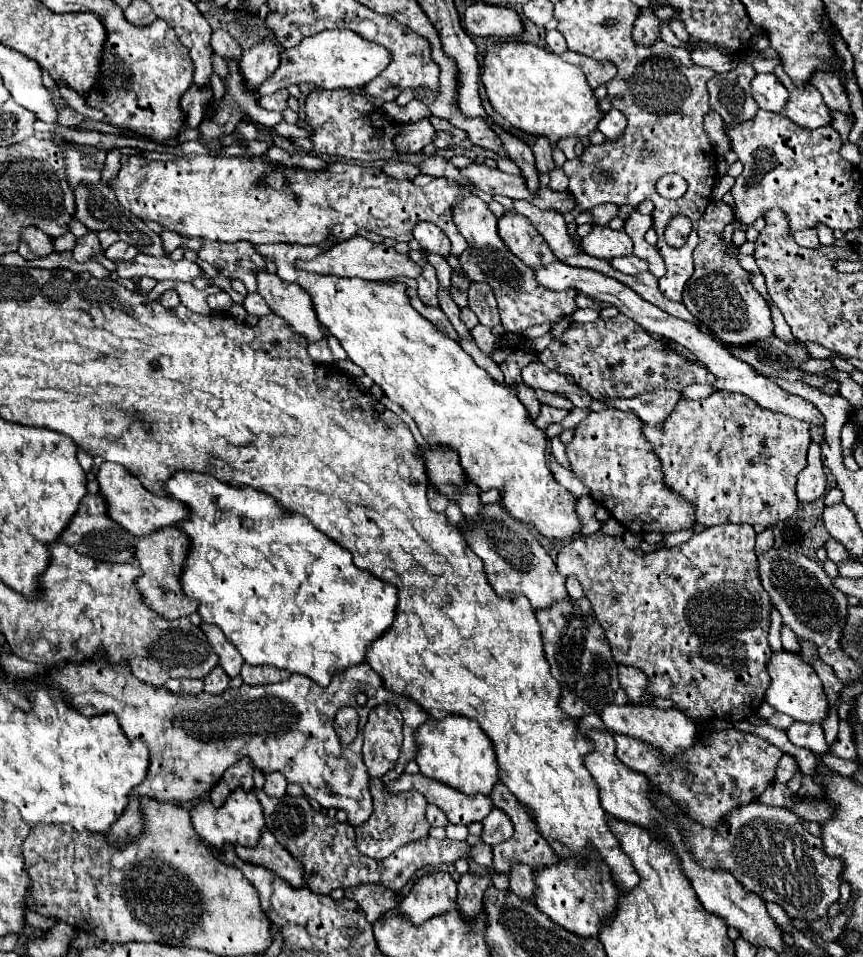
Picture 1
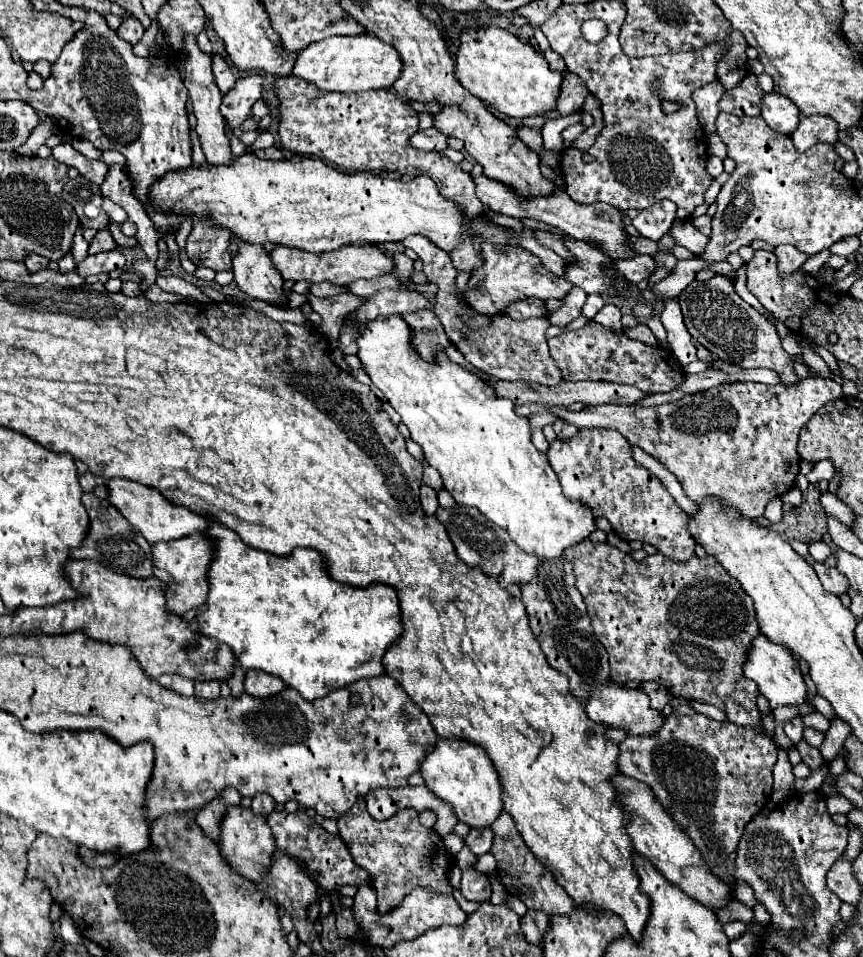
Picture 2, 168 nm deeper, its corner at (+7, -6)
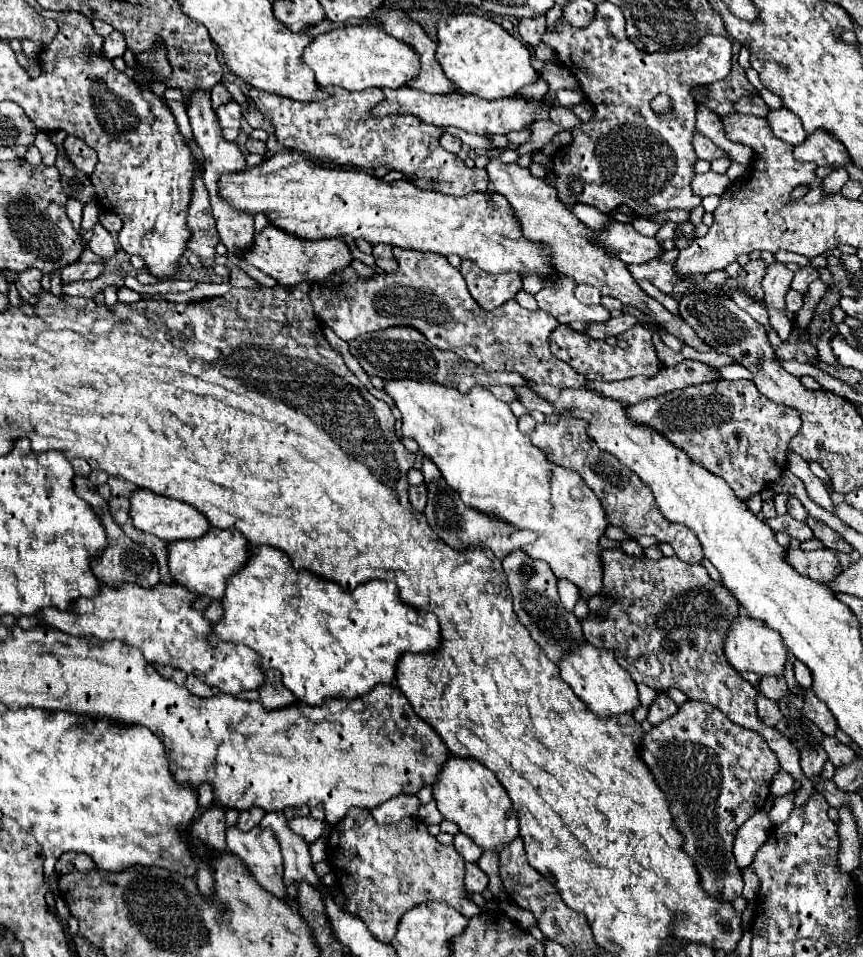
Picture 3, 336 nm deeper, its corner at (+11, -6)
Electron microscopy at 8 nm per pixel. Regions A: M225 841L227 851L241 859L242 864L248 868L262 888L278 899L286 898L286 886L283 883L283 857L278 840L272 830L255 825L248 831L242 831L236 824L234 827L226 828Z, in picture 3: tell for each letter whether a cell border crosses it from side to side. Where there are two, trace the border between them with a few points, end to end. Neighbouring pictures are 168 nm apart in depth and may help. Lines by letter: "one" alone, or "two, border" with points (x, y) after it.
A: one

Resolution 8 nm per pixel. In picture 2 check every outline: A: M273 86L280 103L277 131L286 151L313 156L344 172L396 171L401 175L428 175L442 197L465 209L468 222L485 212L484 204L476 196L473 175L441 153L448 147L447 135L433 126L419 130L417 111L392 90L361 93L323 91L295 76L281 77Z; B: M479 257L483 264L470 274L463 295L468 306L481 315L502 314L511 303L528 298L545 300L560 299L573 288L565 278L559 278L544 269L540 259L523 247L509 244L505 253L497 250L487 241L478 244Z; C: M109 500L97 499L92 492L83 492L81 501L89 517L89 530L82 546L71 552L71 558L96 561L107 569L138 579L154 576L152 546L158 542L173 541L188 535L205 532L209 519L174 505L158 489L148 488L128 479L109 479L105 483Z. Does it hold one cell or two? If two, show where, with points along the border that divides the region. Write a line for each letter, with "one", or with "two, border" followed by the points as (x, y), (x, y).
A: two, border (418, 129), (408, 142), (413, 147), (422, 150), (440, 152)
B: one
C: two, border (109, 500), (128, 523), (152, 544)

